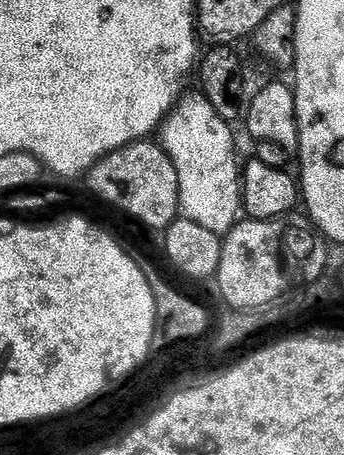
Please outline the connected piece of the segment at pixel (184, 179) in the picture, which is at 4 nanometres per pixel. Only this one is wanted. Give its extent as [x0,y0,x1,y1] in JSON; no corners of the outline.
[158,94,242,238]

